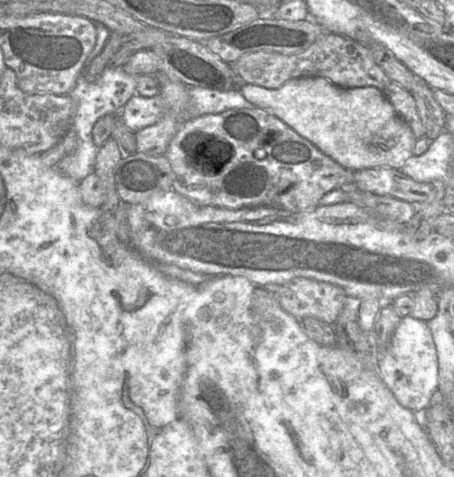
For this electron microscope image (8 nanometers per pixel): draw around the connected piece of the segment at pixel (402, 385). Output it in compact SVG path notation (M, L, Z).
M411 315L401 318L389 346L380 352L378 365L380 378L403 407L420 415L438 396L438 356L425 321Z

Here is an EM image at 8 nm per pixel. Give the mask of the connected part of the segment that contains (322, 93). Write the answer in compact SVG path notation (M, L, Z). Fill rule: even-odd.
M324 77L292 79L277 89L242 83L242 95L308 139L324 154L350 171L390 167L401 169L413 156L416 138L390 101L376 87L343 88Z

